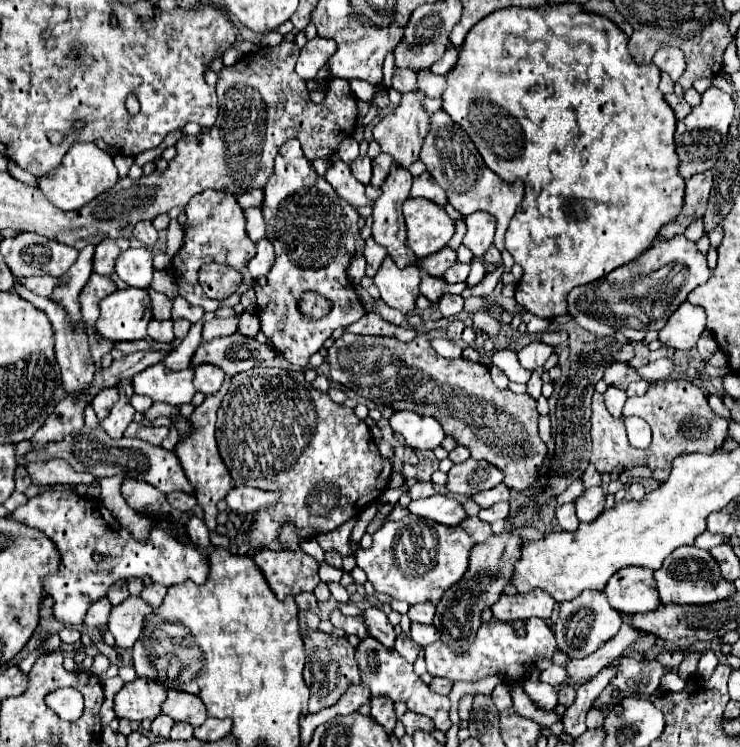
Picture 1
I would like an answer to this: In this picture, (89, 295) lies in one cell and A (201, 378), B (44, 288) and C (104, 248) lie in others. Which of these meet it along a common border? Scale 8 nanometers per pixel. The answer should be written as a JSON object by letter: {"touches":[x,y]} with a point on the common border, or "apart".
{"A":"apart","B":"apart","C":{"touches":[101,274]}}

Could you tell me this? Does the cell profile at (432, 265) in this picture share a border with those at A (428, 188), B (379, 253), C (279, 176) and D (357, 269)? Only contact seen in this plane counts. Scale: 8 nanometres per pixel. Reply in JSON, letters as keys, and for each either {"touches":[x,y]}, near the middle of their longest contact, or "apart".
{"A":"apart","B":"apart","C":"apart","D":"apart"}

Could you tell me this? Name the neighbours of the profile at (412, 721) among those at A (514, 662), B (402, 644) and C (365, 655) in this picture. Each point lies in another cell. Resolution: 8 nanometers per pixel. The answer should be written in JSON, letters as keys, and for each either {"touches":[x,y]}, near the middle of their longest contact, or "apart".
{"A":"apart","B":"apart","C":{"touches":[417,712]}}

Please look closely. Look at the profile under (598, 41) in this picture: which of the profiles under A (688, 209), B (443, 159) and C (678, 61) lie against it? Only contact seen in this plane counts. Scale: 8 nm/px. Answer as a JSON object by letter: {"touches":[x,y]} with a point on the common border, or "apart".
{"A":{"touches":[678,213]},"B":{"touches":[490,170]},"C":{"touches":[656,67]}}

